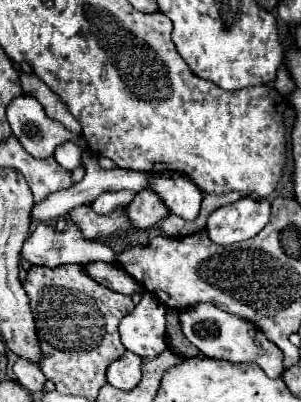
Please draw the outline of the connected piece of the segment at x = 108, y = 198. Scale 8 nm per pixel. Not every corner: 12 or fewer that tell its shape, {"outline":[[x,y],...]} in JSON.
{"outline":[[105,192],[94,200],[92,208],[108,215],[128,206],[134,192]]}

